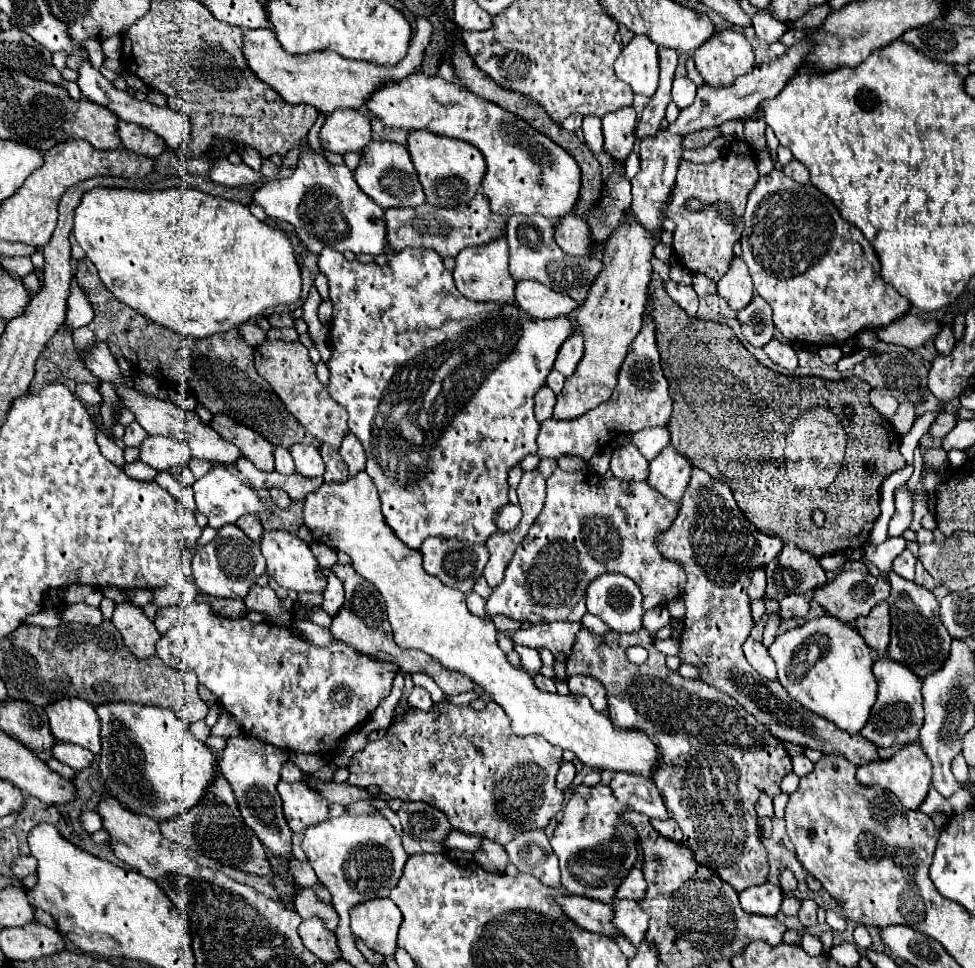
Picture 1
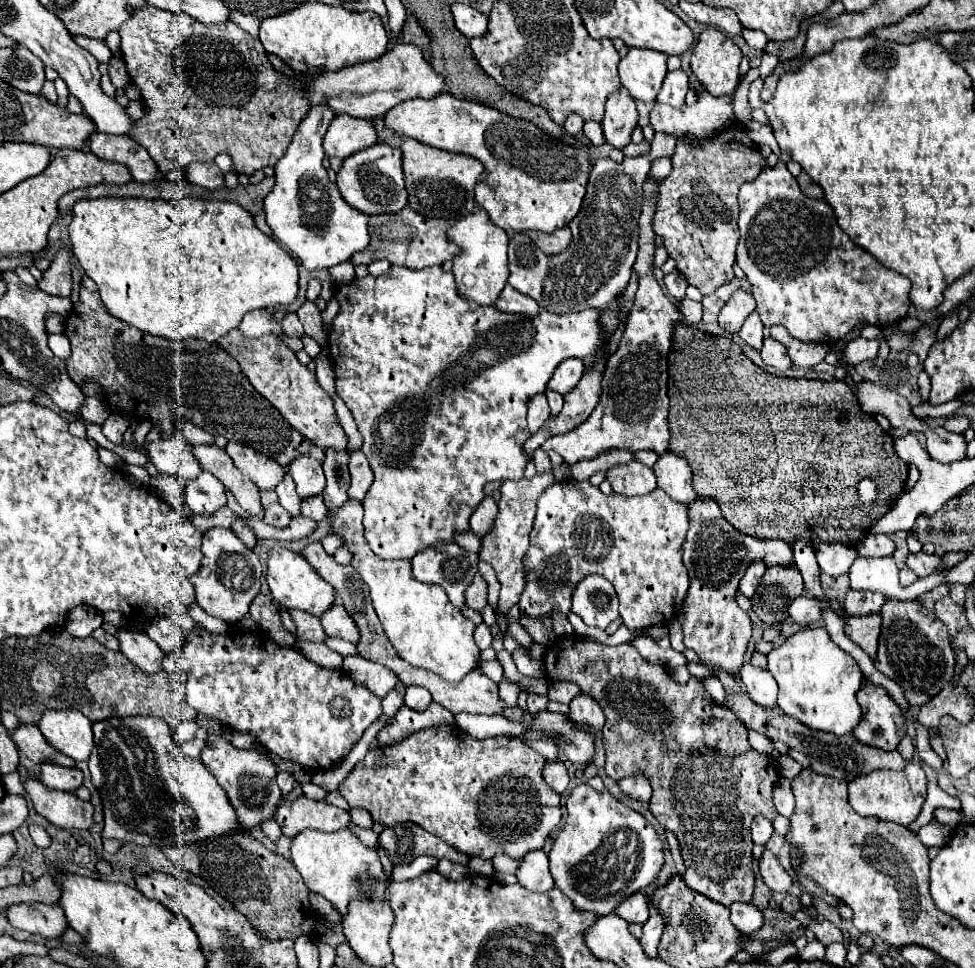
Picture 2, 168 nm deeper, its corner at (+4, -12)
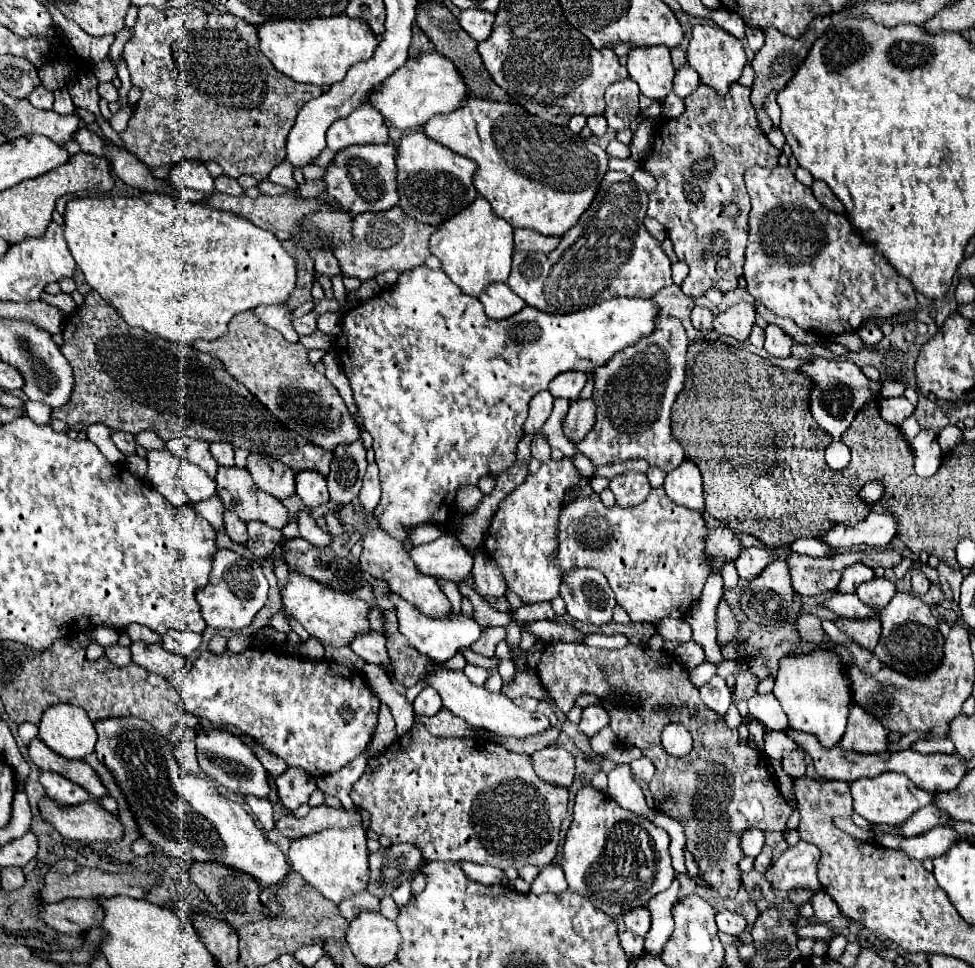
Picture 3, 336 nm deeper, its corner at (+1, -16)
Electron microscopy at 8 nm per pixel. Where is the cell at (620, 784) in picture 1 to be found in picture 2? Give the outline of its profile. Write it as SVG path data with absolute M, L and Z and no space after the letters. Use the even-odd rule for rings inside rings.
M629 776L619 780L617 784L627 798L635 798L637 802L645 802L645 804L651 800L651 784L645 776Z

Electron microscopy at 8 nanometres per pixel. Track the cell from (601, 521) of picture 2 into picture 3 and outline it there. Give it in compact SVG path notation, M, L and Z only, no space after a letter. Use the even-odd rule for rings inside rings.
M664 488L652 490L642 504L632 508L606 508L598 494L592 494L562 508L556 566L562 572L568 568L600 570L632 622L656 624L662 618L684 618L700 598L710 574L706 536L702 512L672 502Z

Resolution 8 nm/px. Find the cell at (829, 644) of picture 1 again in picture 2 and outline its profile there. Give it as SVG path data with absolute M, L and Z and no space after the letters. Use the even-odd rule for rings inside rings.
M805 628L793 636L789 636L779 648L771 650L767 654L767 670L779 684L779 698L777 706L785 710L785 714L801 720L805 726L821 732L831 732L837 736L851 734L853 728L861 722L861 706L857 702L857 690L863 684L863 674L859 670L859 664L849 656L845 650L841 650L825 632L825 628Z

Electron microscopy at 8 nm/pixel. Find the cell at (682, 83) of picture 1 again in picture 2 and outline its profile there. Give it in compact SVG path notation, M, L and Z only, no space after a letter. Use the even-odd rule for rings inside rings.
M683 70L667 72L667 76L663 80L663 88L661 88L659 96L657 96L657 102L669 104L673 108L681 108L681 106L685 106L687 92L689 92L687 74Z

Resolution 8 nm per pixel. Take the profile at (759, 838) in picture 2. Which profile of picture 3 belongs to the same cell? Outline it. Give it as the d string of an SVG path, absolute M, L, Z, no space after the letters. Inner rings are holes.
M758 828L746 830L742 834L742 838L740 838L740 848L742 848L744 856L752 856L754 858L756 854L760 854L762 846L764 846L764 832L758 830Z

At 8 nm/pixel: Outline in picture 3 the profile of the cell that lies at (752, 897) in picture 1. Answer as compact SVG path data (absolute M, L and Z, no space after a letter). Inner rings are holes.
M722 910L716 914L716 924L718 924L718 930L730 934L730 936L740 936L746 928L746 920L736 914L736 912L730 912L730 910Z

